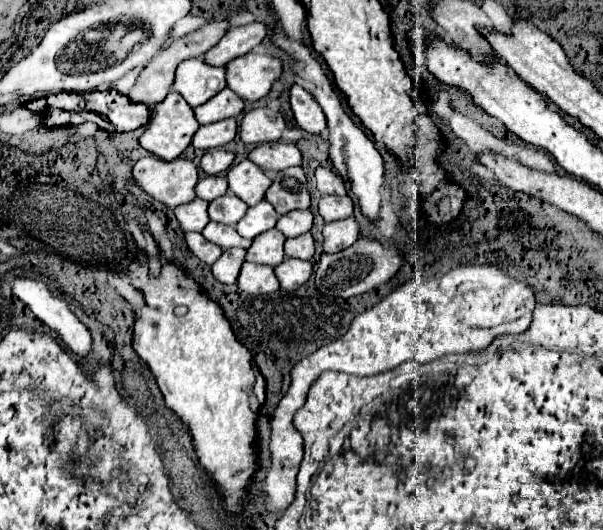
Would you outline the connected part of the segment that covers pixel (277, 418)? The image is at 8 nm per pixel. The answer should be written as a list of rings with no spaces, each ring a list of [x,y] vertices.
[[[458,266],[440,280],[410,280],[390,292],[372,310],[356,318],[356,324],[336,342],[326,344],[302,358],[290,370],[290,390],[280,400],[272,416],[272,466],[266,474],[264,492],[268,496],[268,512],[284,510],[294,500],[296,474],[300,470],[304,442],[292,420],[296,410],[306,402],[310,384],[324,370],[338,370],[352,376],[372,376],[394,370],[402,362],[432,362],[448,354],[468,354],[486,350],[502,334],[520,334],[530,326],[534,310],[534,294],[524,284],[506,276],[496,266]]]

